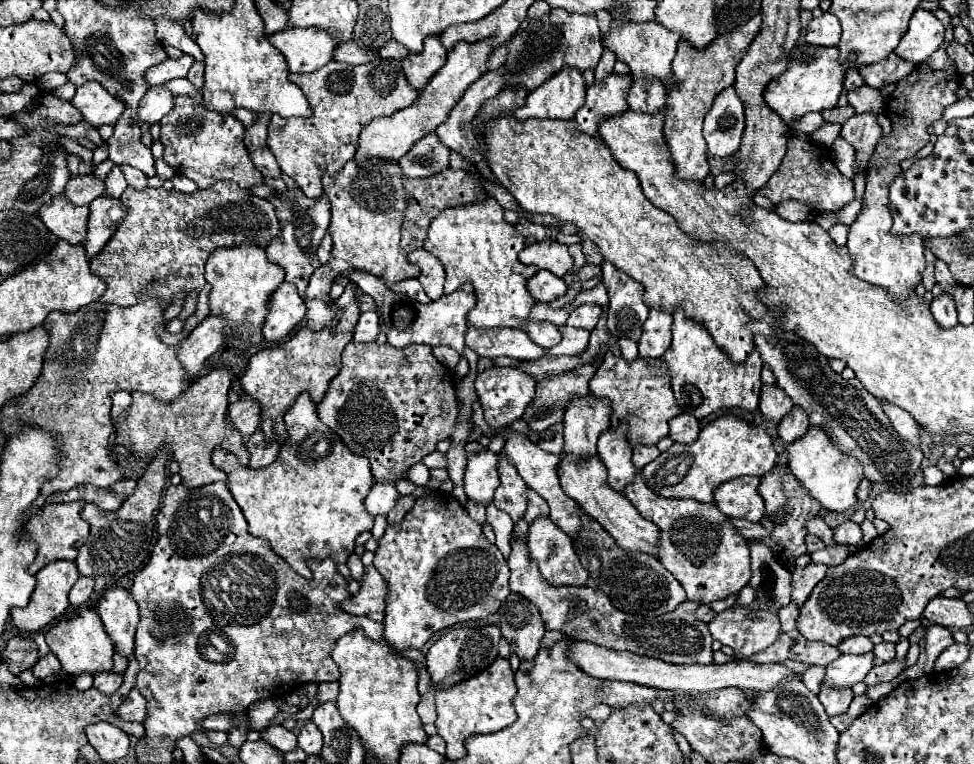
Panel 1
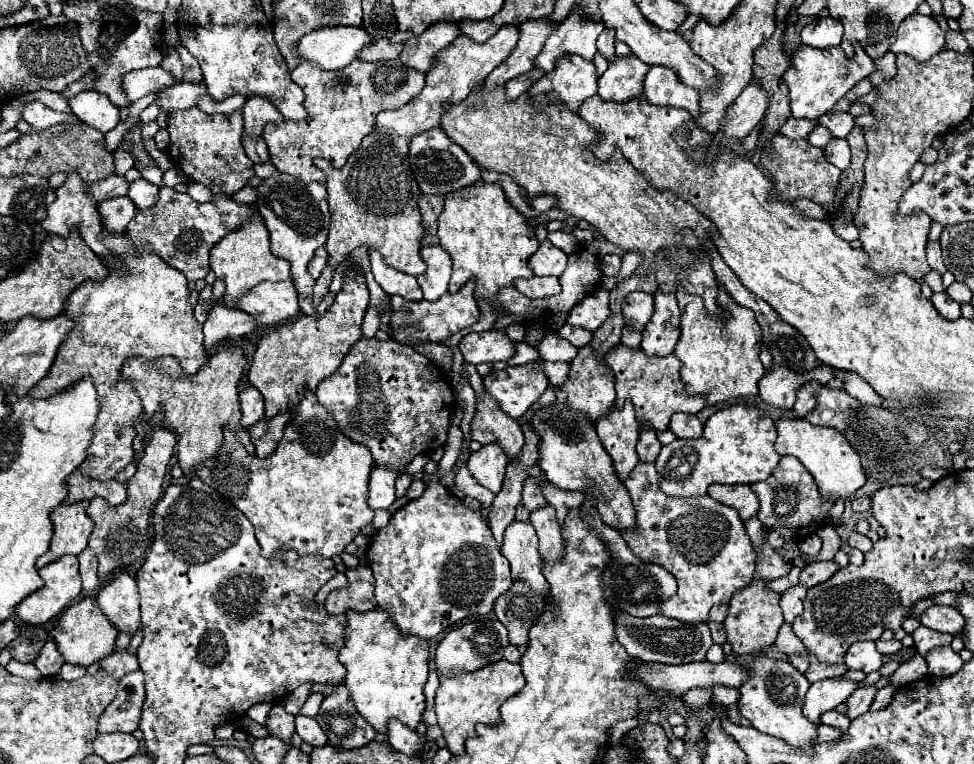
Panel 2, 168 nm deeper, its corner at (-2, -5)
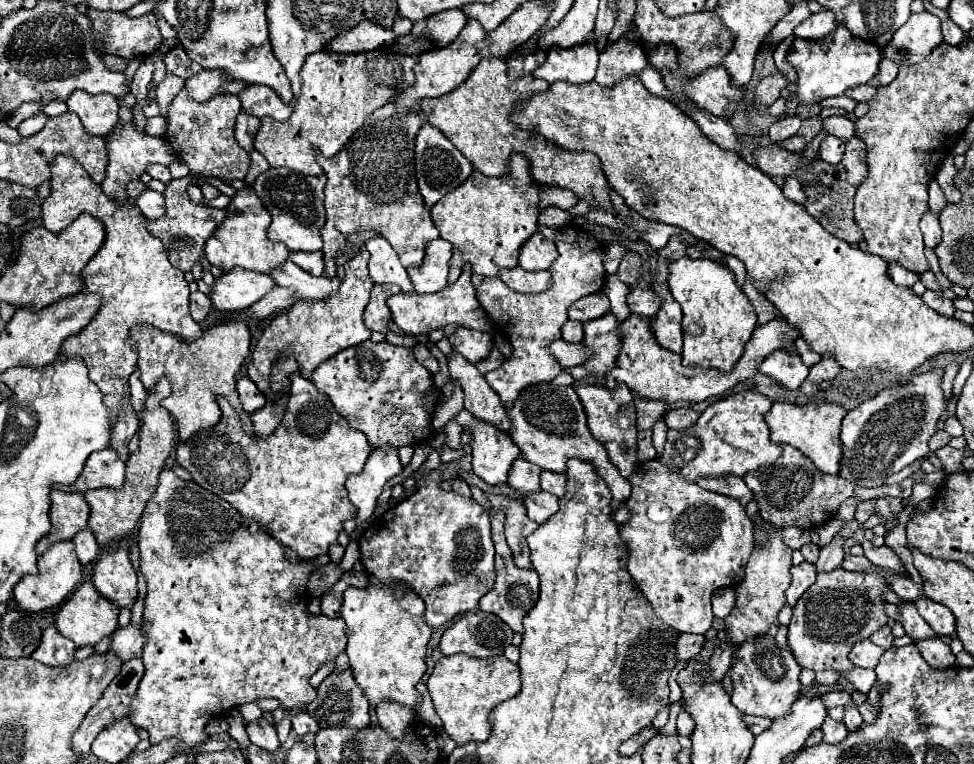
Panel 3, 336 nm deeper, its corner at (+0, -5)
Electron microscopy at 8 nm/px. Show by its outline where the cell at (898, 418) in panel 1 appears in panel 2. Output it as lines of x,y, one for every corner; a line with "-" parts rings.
836,369
836,377
844,381
844,391
856,399
860,399
862,403
870,403
880,407
880,403
884,401
880,395
876,395
876,391
872,391
872,387
868,383
864,383
864,379
860,379
860,375
852,373
852,371
840,371

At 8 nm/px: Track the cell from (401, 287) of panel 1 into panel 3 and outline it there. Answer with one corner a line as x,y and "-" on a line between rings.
374,237
366,243
366,249
370,251
368,271
374,283
392,283
398,285
404,293
414,293
414,287
408,279
406,269
402,267
396,251
390,247
390,243
382,237

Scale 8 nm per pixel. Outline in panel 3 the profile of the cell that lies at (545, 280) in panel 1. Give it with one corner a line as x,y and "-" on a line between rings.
522,267
502,269
500,279
518,293
542,293
550,289
550,273
548,271
524,271

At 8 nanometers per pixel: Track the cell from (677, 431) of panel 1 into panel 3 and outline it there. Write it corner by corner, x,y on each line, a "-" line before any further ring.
680,407
680,409
672,409
664,415
664,421
670,429
688,429
698,421
698,413
690,407

